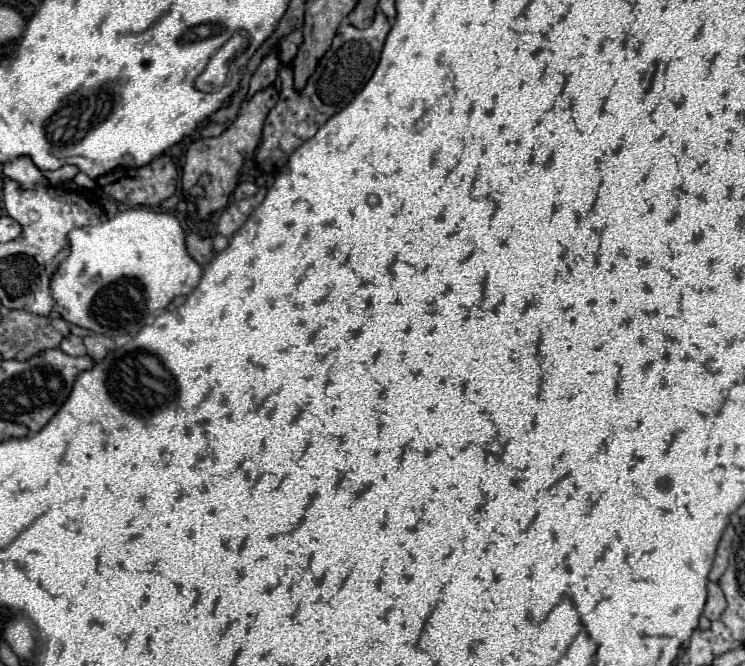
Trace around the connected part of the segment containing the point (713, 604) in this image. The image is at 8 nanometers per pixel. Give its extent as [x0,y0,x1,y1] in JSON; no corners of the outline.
[703,583,727,621]

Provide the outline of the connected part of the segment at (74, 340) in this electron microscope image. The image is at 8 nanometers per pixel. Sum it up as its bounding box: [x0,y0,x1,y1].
[59,335,85,355]

